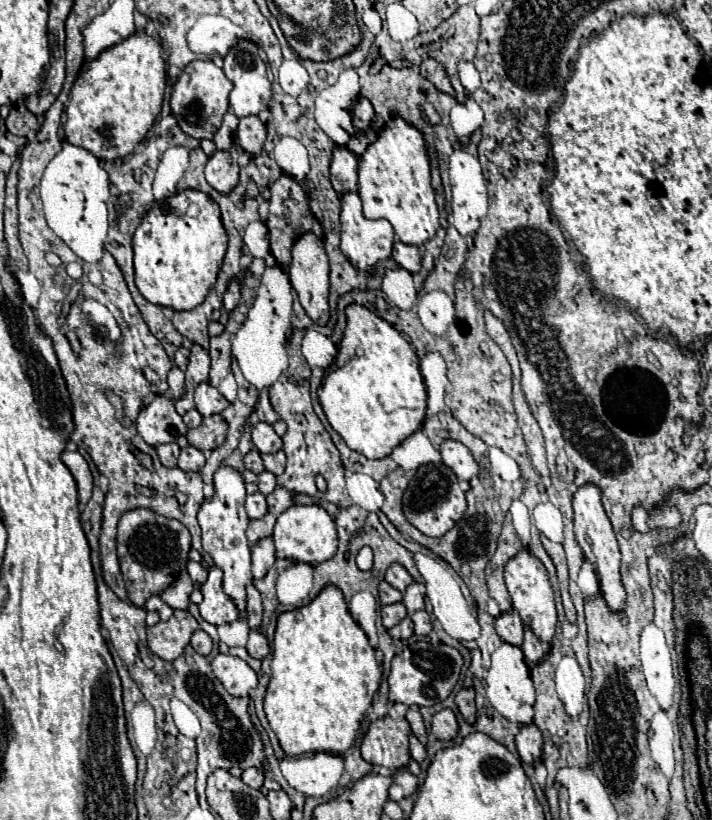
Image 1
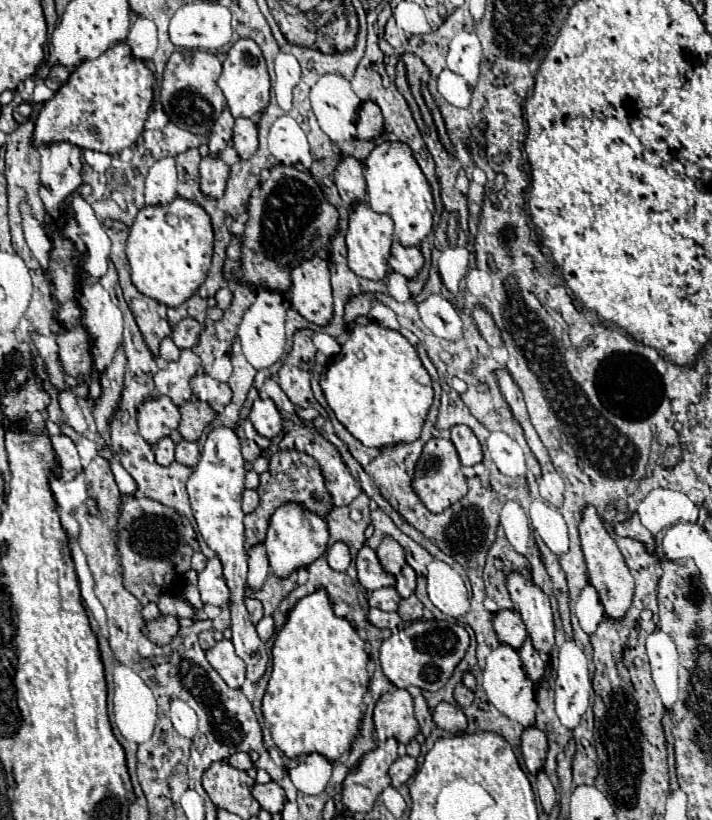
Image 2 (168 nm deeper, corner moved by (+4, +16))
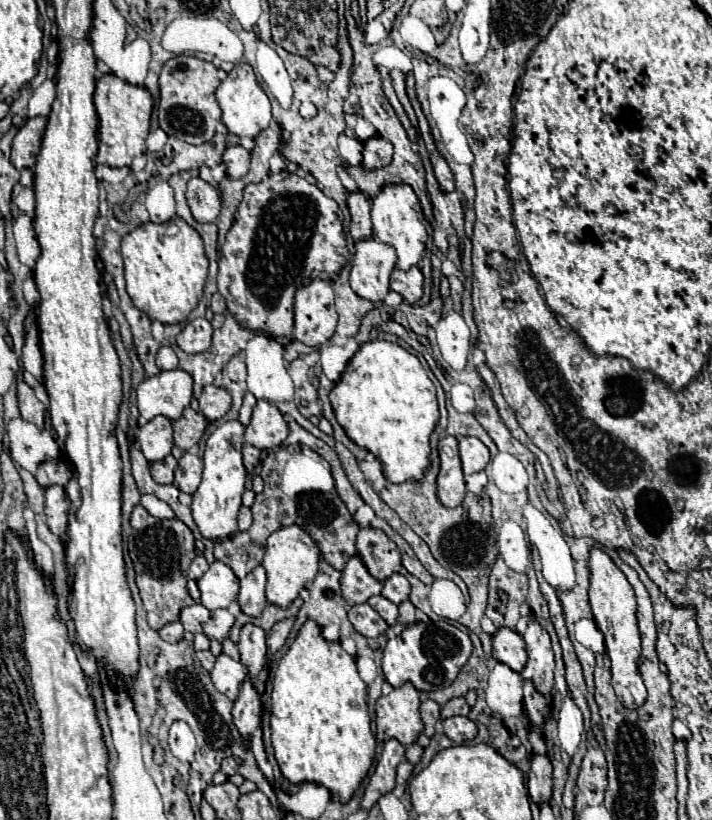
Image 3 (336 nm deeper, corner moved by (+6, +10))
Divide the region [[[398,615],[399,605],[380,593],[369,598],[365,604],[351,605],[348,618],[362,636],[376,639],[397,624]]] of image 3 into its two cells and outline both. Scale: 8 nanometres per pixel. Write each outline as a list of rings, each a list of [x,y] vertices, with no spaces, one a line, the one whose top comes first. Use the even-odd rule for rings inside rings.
[[[381,593],[369,598],[369,600],[367,600],[367,604],[371,606],[373,610],[376,610],[387,624],[390,626],[397,624],[399,605],[390,602],[390,600],[382,596]]]
[[[367,603],[351,605],[348,618],[357,632],[367,638],[384,636],[391,626]]]

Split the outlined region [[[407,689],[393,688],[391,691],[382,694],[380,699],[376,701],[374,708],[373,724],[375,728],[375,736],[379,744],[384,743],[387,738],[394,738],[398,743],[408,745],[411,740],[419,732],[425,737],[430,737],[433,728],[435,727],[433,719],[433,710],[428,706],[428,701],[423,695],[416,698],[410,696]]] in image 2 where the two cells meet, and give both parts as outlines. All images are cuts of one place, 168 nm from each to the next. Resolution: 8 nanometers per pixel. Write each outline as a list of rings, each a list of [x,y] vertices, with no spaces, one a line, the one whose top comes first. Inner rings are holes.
[[[393,688],[391,691],[382,694],[376,701],[374,708],[373,724],[375,736],[379,744],[384,743],[387,738],[394,738],[398,743],[408,745],[420,731],[420,724],[415,717],[415,703],[407,689]]]
[[[423,695],[413,698],[415,703],[415,717],[420,724],[420,731],[425,737],[430,737],[435,727],[433,710],[428,706],[428,701]]]

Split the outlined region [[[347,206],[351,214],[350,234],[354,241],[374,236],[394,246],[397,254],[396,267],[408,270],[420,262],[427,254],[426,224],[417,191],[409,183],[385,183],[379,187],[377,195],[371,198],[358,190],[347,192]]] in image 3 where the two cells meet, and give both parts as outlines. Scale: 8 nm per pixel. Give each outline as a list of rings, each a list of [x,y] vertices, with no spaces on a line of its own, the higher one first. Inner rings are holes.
[[[385,183],[379,187],[377,195],[371,198],[371,221],[373,236],[394,246],[397,254],[396,267],[408,270],[420,262],[427,254],[426,224],[417,191],[409,183]]]
[[[358,190],[347,192],[347,206],[351,214],[350,234],[354,241],[373,236],[371,221],[371,199],[367,194]]]

